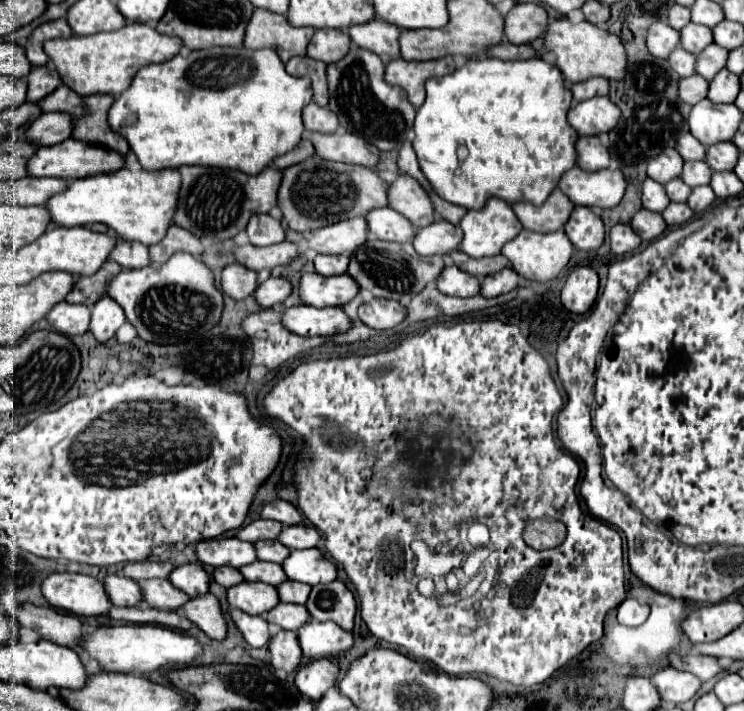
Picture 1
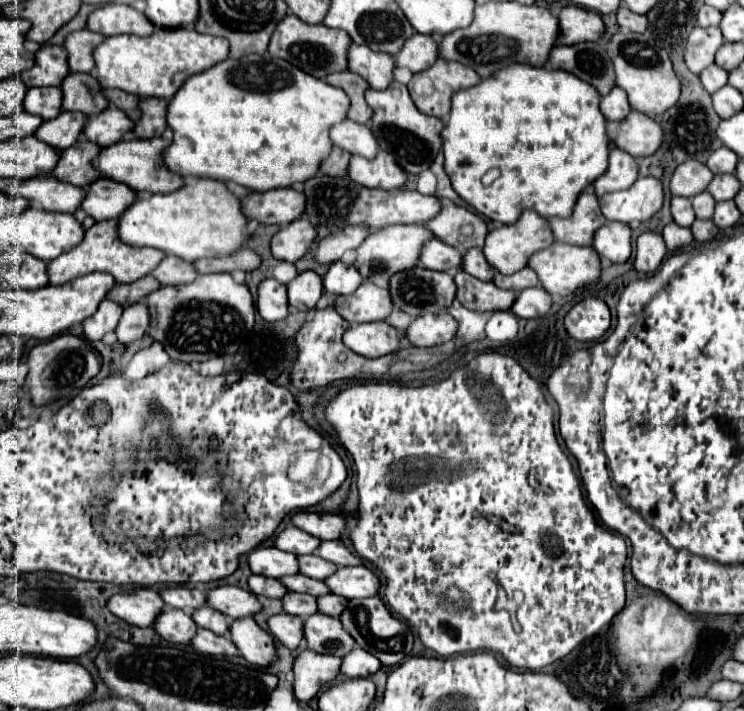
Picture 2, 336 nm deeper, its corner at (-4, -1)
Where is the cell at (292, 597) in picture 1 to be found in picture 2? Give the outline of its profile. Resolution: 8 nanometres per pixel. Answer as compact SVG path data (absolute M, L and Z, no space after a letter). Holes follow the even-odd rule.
M326 594L326 596L320 596L318 598L318 608L322 614L328 614L328 616L340 616L340 610L344 610L344 602L348 602L346 598L340 598L336 594Z

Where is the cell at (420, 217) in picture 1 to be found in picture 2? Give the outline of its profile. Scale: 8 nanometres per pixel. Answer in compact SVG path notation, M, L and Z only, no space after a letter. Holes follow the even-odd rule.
M444 202L442 212L434 216L432 222L426 224L426 228L432 230L436 238L442 240L444 244L460 248L460 250L484 248L484 238L488 234L488 226L478 214L466 208L460 208L452 202ZM464 226L472 226L472 232L464 234L462 232Z

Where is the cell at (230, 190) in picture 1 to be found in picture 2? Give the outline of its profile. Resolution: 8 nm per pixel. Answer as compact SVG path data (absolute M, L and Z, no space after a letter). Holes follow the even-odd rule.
M276 188L268 192L254 192L242 198L242 210L248 220L258 220L262 224L284 226L304 212L304 192L294 188Z

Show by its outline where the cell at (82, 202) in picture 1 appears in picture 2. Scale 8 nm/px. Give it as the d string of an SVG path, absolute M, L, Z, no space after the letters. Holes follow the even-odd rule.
M200 178L170 194L138 196L138 200L120 216L118 236L126 244L160 248L166 254L194 262L196 258L236 254L250 238L246 226L248 218L244 218L244 212L240 210L240 198L236 198L220 180Z

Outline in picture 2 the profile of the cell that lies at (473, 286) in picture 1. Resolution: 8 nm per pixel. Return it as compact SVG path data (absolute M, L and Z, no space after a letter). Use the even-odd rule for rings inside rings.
M464 270L456 272L454 282L458 286L458 302L468 310L486 312L486 310L510 310L516 300L514 290L502 290L492 282L480 282Z

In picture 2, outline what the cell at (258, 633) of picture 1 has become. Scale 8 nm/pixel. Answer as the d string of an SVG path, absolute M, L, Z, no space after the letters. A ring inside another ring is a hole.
M276 614L268 620L270 632L278 638L286 648L296 650L304 638L304 618L290 614Z

